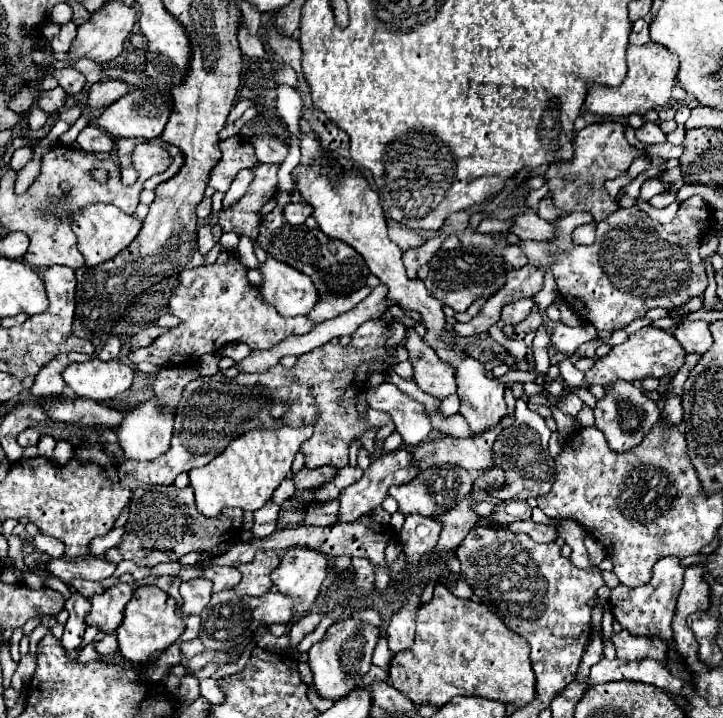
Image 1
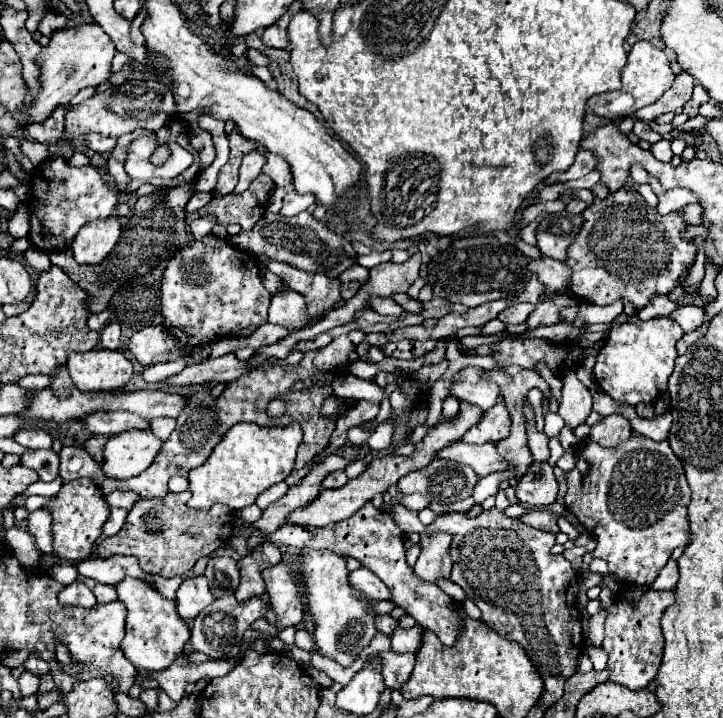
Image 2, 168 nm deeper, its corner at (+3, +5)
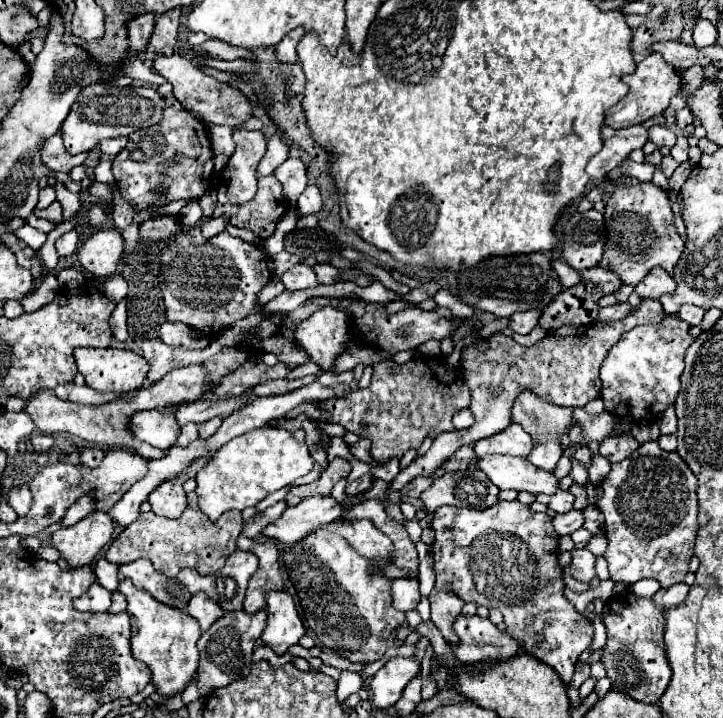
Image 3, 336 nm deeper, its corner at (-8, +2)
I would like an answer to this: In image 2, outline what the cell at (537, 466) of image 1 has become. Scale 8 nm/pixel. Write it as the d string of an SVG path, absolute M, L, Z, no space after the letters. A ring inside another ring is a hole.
M533 461L531 469L517 483L517 499L523 505L551 505L557 499L559 485L549 463Z

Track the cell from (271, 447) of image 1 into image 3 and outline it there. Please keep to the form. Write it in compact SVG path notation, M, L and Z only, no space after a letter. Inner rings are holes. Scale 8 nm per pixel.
M274 426L250 430L232 438L232 442L226 442L196 474L198 506L210 520L218 520L226 510L244 510L248 506L256 506L268 494L292 486L298 478L306 476L312 466L314 458L302 428L296 432Z

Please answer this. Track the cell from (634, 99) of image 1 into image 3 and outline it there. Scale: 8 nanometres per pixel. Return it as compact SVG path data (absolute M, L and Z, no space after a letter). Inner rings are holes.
M660 52L648 54L640 64L636 64L634 74L624 76L622 80L638 100L638 124L662 114L670 100L680 92L680 76Z

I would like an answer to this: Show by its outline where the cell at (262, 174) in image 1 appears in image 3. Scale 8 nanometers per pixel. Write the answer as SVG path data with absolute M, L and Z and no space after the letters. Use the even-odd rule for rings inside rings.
M274 176L258 180L256 196L240 206L224 206L224 214L230 224L238 228L250 228L260 238L274 234L276 222L284 216L288 204L280 182Z

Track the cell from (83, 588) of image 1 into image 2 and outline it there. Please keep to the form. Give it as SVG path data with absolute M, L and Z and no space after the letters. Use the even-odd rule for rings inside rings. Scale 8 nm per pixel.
M99 585L99 587L95 587L93 593L95 593L99 603L111 603L113 599L117 599L117 593L115 593L113 585Z

